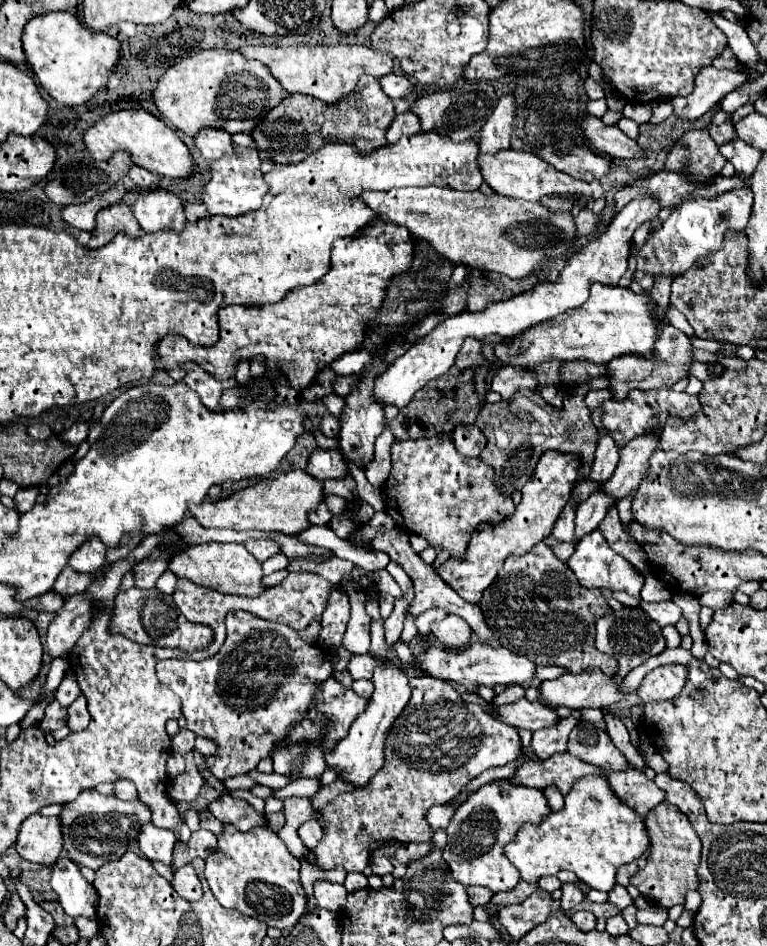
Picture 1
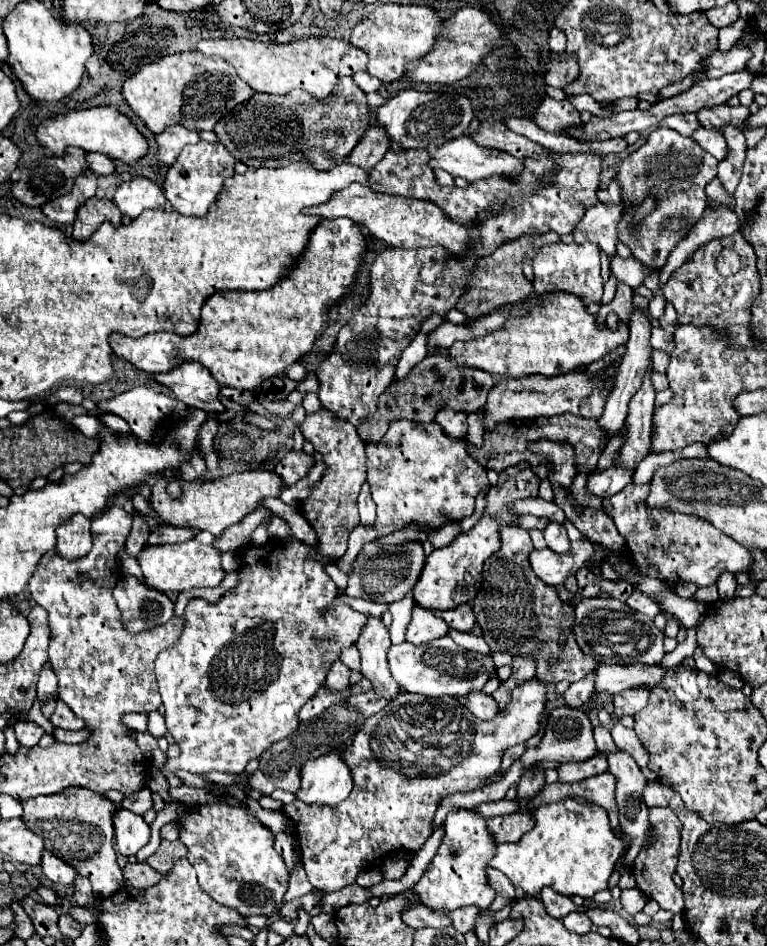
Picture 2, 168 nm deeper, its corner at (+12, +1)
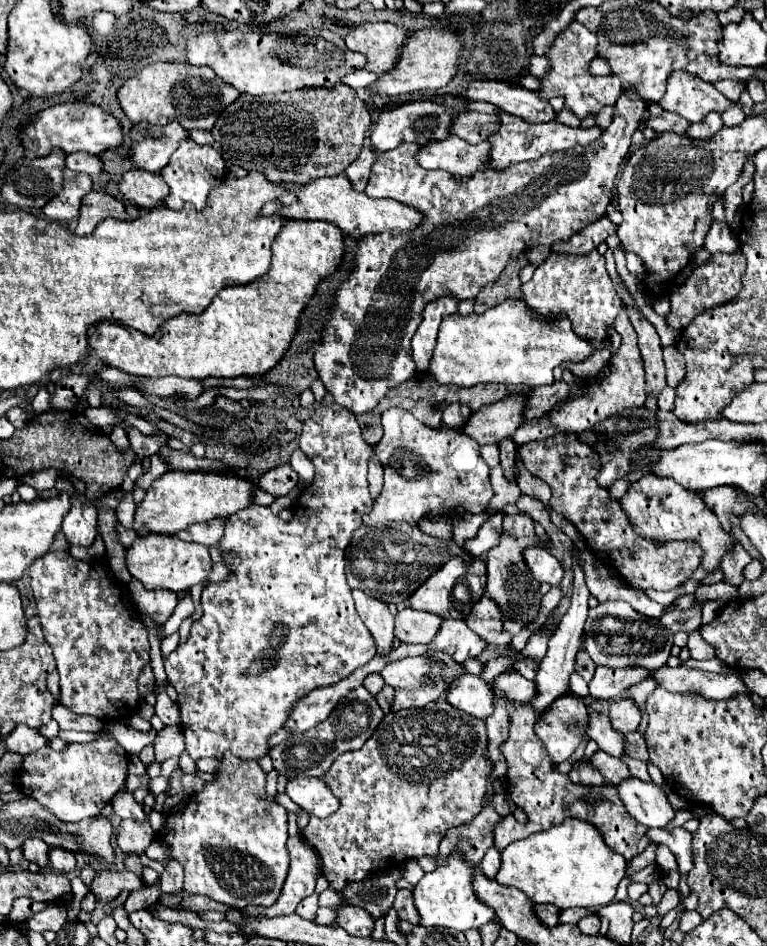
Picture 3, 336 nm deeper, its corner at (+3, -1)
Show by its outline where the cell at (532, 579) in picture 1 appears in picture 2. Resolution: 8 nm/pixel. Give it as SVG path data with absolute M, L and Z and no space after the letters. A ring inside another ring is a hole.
M511 526L501 530L501 550L495 552L483 566L481 588L473 600L473 612L477 624L483 630L483 638L491 652L507 652L511 656L537 656L537 678L547 684L557 684L561 680L577 682L597 668L597 660L589 660L577 648L573 640L573 604L565 608L565 602L559 598L559 592L537 580L537 574L531 570L529 552L533 552L533 542L529 532L521 526ZM565 628L565 642L557 640ZM537 632L555 632L553 640L539 640ZM555 658L555 664L549 660Z

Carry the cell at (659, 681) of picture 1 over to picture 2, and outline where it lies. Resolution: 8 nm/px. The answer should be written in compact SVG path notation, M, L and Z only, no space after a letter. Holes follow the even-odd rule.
M629 688L623 694L615 694L613 696L615 714L617 716L625 716L625 714L633 716L641 708L645 708L645 704L649 700L649 692L651 692L651 688Z

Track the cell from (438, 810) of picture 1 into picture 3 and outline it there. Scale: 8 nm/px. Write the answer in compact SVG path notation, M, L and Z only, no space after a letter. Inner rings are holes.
M598 750L598 752L592 756L592 764L594 764L594 766L602 772L602 776L604 776L610 784L614 784L614 786L618 786L618 782L630 778L628 766L626 766L620 758L612 758L612 756L608 756L608 754L602 752L602 750Z

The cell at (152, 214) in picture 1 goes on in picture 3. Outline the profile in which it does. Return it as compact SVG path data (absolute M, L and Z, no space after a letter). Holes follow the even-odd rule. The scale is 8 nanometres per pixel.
M132 168L124 172L120 184L120 196L126 202L136 204L138 208L152 208L162 204L162 198L168 196L168 186L160 172L148 172Z

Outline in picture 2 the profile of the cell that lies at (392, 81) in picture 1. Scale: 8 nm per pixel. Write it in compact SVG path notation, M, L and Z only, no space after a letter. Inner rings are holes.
M357 72L357 74L353 74L353 80L355 80L355 84L357 84L365 94L369 94L369 92L377 92L377 90L383 86L381 80L369 76L367 72Z

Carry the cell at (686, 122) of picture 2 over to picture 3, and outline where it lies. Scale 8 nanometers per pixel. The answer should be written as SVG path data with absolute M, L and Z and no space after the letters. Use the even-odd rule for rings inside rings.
M660 112L658 116L648 116L646 118L646 126L652 128L654 132L658 132L658 134L662 134L662 132L678 132L678 134L682 134L690 126L690 122L684 120L678 114Z

